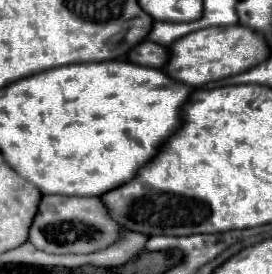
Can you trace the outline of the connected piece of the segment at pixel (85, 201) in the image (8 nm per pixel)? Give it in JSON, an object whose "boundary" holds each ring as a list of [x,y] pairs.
{"boundary":[[[44,195],[40,203],[40,211],[30,227],[30,243],[36,249],[54,255],[96,253],[98,249],[106,249],[106,245],[114,245],[114,241],[118,241],[120,235],[122,235],[122,227],[110,221],[110,213],[102,209],[102,201],[98,201],[98,197]]]}

